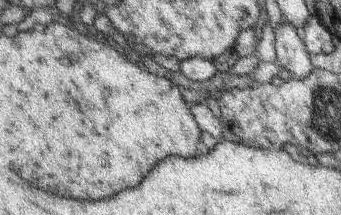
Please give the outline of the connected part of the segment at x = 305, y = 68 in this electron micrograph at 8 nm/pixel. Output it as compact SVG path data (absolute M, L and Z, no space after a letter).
M283 21L274 31L274 51L276 62L285 69L291 78L303 78L313 68L309 61L309 53L301 41L301 35L293 25Z

